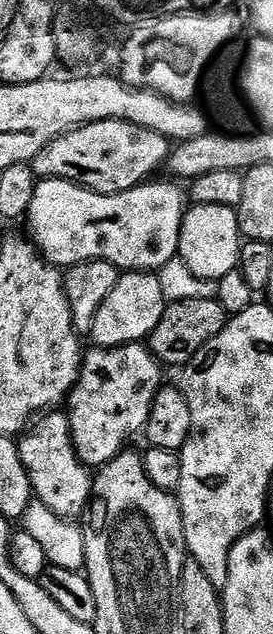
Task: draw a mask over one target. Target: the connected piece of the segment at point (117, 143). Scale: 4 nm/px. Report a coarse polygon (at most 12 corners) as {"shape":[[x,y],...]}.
{"shape":[[124,121],[65,131],[35,176],[101,195],[147,182],[171,140]]}

